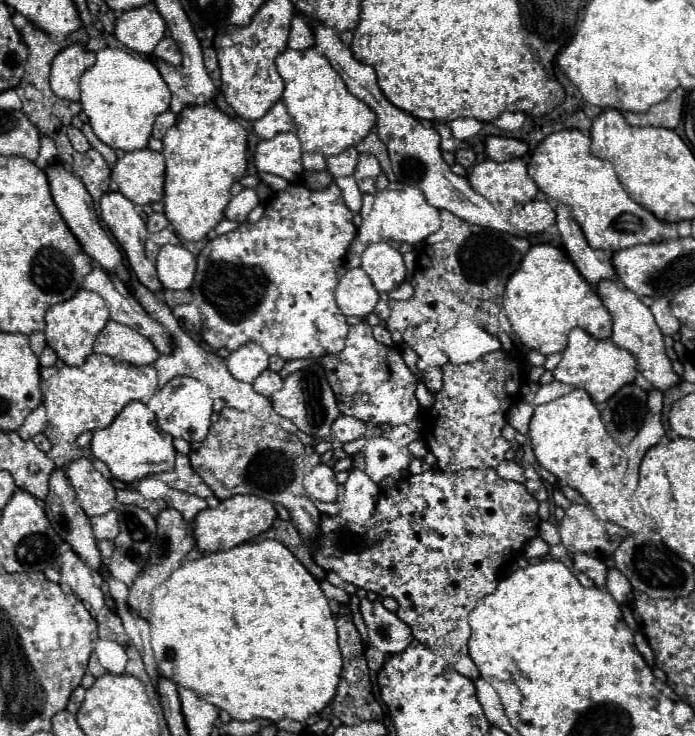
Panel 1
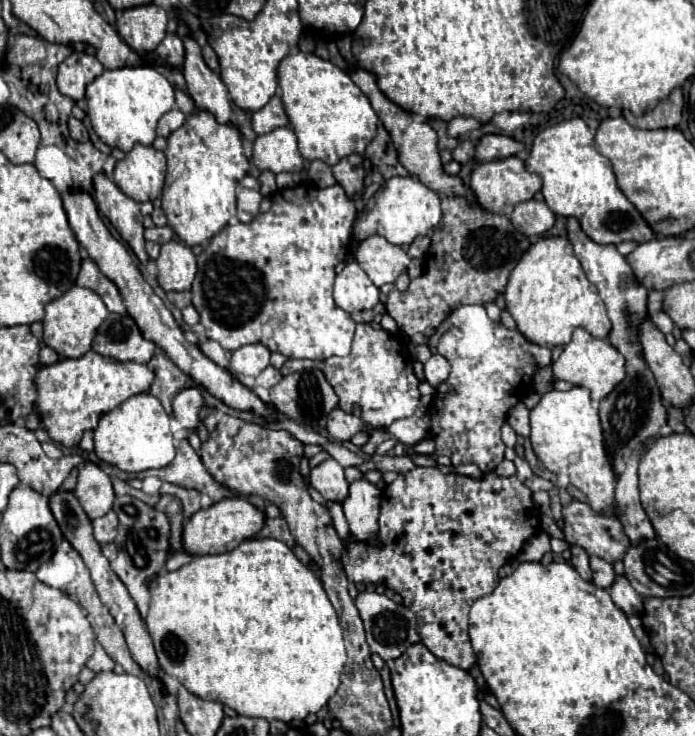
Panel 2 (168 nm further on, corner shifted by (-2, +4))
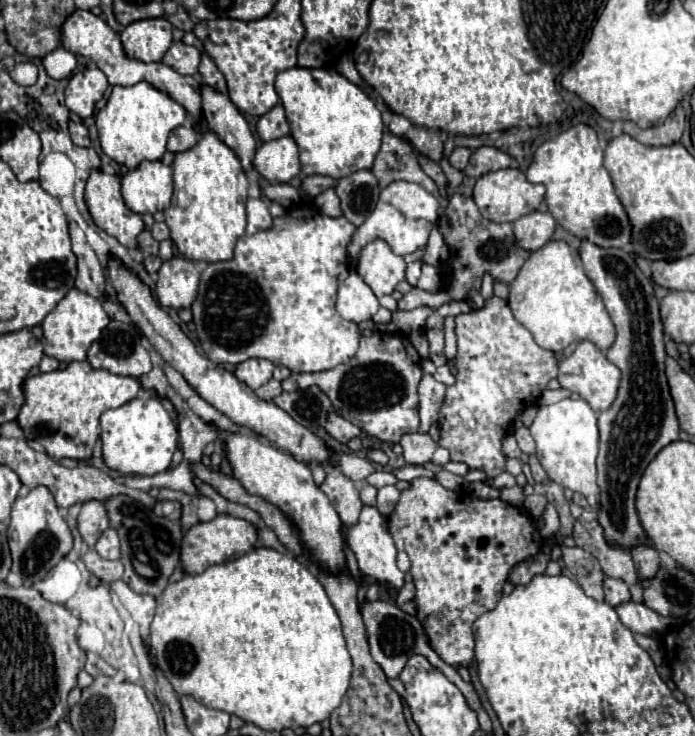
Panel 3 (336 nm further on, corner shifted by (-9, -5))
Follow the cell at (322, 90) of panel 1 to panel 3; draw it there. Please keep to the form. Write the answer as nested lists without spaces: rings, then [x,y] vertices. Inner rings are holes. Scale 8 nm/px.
[[[292,67],[276,77],[276,93],[282,99],[292,139],[300,149],[304,175],[328,175],[332,179],[370,169],[380,151],[384,123],[378,107],[366,93],[332,69]]]

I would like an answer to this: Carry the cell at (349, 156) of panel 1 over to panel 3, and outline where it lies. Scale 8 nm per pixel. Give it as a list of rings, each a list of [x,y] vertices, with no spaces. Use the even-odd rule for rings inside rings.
[[[356,171],[342,177],[336,185],[336,195],[342,201],[342,211],[346,219],[354,225],[362,225],[378,203],[380,187],[370,171]]]

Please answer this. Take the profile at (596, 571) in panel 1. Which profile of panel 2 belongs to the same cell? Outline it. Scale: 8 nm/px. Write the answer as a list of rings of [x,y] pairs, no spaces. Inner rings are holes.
[[[591,558],[591,570],[593,570],[593,584],[603,590],[607,590],[617,578],[613,566],[601,558]]]

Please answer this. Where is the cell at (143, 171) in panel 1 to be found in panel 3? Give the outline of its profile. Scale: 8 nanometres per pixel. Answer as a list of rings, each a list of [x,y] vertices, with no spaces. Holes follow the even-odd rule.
[[[142,161],[122,177],[122,197],[134,213],[164,211],[172,199],[172,167],[162,161]]]

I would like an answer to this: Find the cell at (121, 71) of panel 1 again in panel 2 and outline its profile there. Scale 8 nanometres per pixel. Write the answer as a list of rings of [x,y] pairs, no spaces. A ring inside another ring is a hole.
[[[151,66],[105,70],[87,86],[87,116],[99,140],[121,152],[129,152],[135,144],[151,146],[155,128],[163,114],[175,108],[175,90],[163,74]]]

